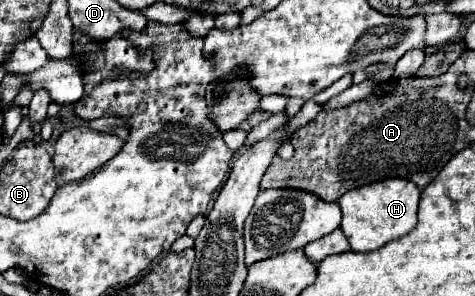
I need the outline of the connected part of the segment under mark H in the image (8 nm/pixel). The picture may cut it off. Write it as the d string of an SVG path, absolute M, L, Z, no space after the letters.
M385 178L345 192L337 202L343 212L341 230L347 236L351 250L379 250L387 242L409 234L417 226L417 204L421 190L407 178Z

